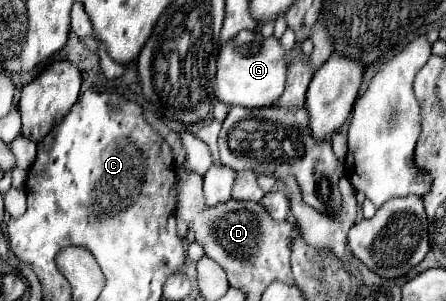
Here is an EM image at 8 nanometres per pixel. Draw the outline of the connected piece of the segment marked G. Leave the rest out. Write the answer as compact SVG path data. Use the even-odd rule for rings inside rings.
M243 30L231 42L225 42L217 56L215 98L229 106L263 108L273 106L285 90L287 64L285 50L275 36L263 38L257 30Z

